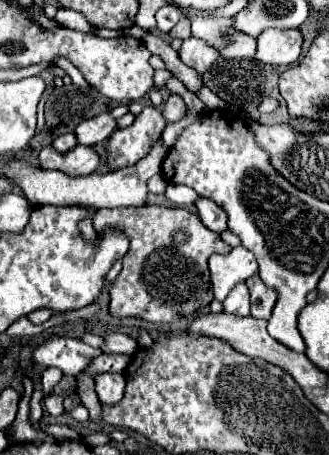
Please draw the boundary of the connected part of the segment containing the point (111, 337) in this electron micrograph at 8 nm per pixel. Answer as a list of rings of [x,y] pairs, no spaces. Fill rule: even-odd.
[[[106,332],[102,352],[120,352],[120,354],[134,354],[138,348],[138,342],[126,334],[120,332]]]

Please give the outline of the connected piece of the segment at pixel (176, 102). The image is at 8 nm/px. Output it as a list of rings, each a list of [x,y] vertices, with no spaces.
[[[170,94],[170,98],[166,100],[166,106],[162,108],[162,114],[168,122],[178,122],[184,118],[186,114],[186,104],[178,94]]]

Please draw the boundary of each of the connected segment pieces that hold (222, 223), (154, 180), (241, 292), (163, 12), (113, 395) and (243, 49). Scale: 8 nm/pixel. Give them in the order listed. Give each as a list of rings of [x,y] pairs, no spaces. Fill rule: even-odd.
[[[198,196],[196,198],[196,202],[194,202],[194,206],[196,206],[196,214],[200,216],[200,220],[204,222],[204,226],[208,226],[210,230],[214,230],[214,232],[222,232],[222,230],[226,230],[228,226],[226,226],[226,214],[224,214],[224,210],[220,208],[220,206],[216,206],[216,202],[212,202],[210,198],[204,198],[204,196]]]
[[[162,173],[156,174],[148,180],[148,192],[153,194],[163,194],[166,190],[168,182],[163,178]]]
[[[240,282],[238,286],[234,286],[232,294],[222,304],[224,304],[224,312],[228,314],[250,316],[250,292],[246,282]]]
[[[164,6],[156,12],[156,22],[158,22],[158,30],[160,32],[170,32],[180,18],[186,18],[186,14],[182,14],[176,6]]]
[[[108,372],[96,376],[96,394],[102,404],[116,404],[122,400],[126,378],[122,372]]]
[[[190,18],[192,34],[200,34],[202,40],[218,46],[222,58],[252,58],[256,52],[256,38],[236,34],[232,30],[232,18]]]

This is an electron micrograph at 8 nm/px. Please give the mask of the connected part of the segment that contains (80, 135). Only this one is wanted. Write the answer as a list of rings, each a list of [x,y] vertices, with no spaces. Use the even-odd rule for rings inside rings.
[[[100,114],[100,116],[94,116],[90,120],[80,122],[76,126],[74,134],[78,138],[78,144],[94,146],[94,144],[106,140],[108,136],[112,136],[114,130],[116,130],[116,120],[110,114]]]

